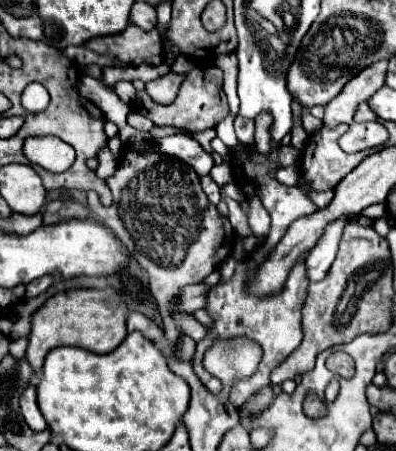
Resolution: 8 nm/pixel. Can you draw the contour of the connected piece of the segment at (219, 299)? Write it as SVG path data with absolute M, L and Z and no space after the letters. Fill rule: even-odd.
M301 258L297 262L297 266L289 272L287 284L281 294L271 296L271 298L255 298L255 296L245 294L245 290L243 290L245 280L247 280L247 268L249 268L249 264L239 264L233 278L227 282L227 286L213 286L209 290L205 310L213 318L213 326L207 330L207 336L201 342L197 342L197 350L193 356L193 370L199 376L199 380L209 388L209 392L221 394L221 382L215 380L201 366L203 354L211 346L215 336L247 336L263 346L263 360L261 360L257 374L253 374L253 378L249 378L249 380L237 382L235 388L229 392L229 402L233 406L241 406L259 388L263 388L265 384L271 384L271 380L269 380L271 372L301 344L301 308L307 298L307 286L309 286L309 280L305 276L305 260Z

